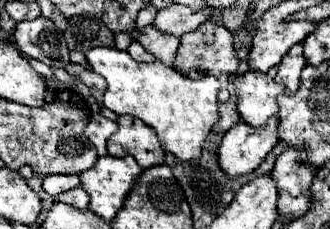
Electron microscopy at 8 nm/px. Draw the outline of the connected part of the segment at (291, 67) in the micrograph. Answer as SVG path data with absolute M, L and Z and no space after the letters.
M297 43L289 49L289 53L279 63L275 81L283 83L289 93L295 93L299 89L299 83L301 83L299 77L301 77L301 71L305 65L307 65L307 61L303 57L303 43Z

